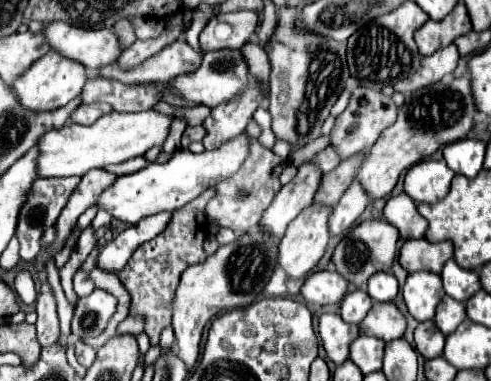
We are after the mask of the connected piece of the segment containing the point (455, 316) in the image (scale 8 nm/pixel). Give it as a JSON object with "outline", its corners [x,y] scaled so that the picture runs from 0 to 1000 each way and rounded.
{"outline":[[[906,774],[886,827],[886,848],[902,869],[902,879],[919,879],[919,869],[927,869],[943,837],[947,837],[947,801]]]}

